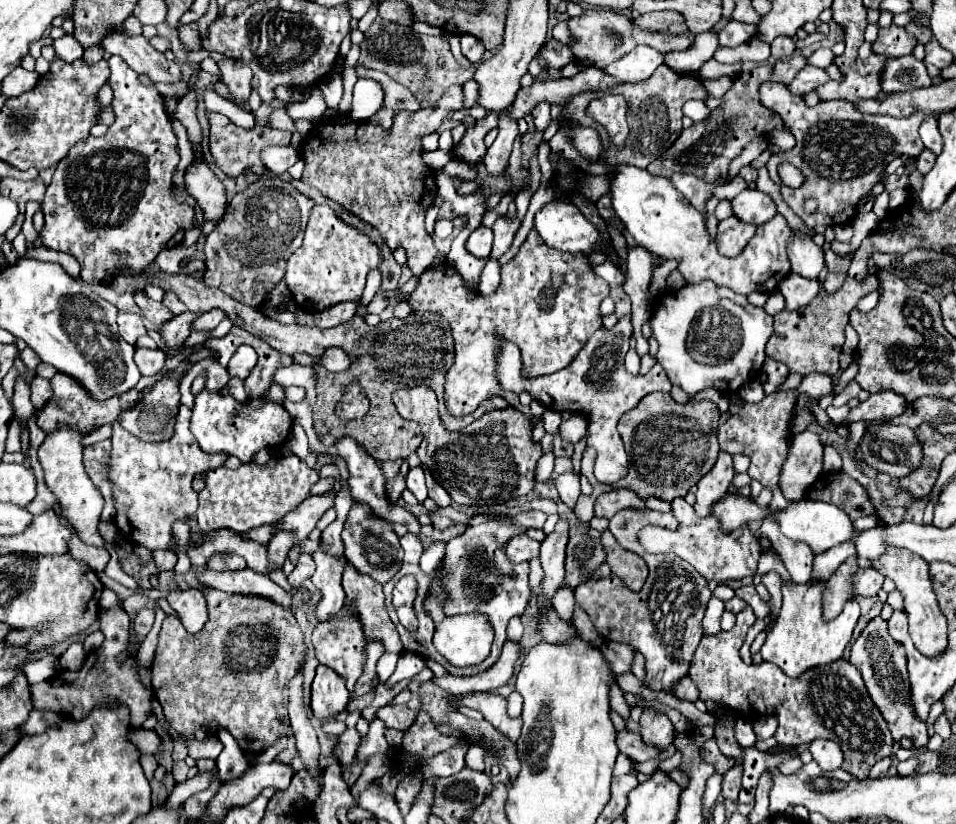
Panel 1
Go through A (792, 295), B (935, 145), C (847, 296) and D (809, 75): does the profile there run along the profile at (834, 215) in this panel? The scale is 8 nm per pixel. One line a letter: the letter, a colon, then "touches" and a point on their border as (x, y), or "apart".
A: apart
B: touches (918, 133)
C: apart
D: touches (791, 93)

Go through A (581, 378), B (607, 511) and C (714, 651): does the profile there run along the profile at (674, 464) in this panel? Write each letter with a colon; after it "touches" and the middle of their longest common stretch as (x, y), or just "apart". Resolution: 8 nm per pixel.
A: touches (621, 437)
B: touches (632, 491)
C: apart

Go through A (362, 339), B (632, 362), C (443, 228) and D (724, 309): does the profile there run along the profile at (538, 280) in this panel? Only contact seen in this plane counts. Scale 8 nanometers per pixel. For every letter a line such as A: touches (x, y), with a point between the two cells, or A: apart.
A: touches (445, 377)
B: apart
C: apart
D: apart

